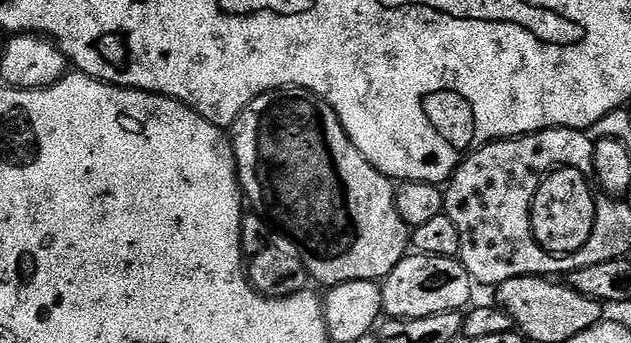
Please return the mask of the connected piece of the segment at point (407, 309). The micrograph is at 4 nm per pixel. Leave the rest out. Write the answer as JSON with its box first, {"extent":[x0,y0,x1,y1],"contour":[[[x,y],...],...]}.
{"extent":[380,255,475,319],"contour":[[[406,255],[380,282],[381,308],[386,318],[423,319],[443,311],[464,310],[473,297],[475,282],[460,260],[452,257]]]}

